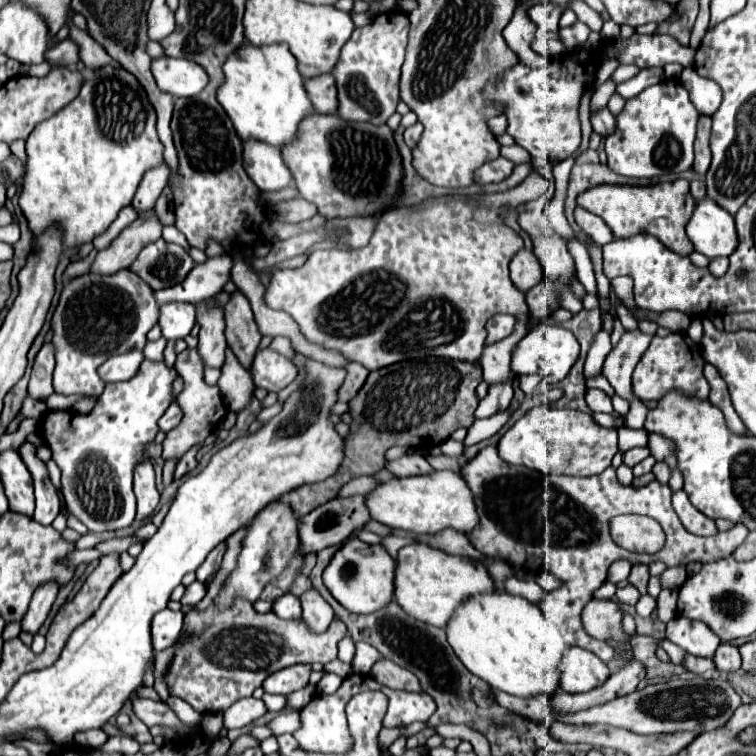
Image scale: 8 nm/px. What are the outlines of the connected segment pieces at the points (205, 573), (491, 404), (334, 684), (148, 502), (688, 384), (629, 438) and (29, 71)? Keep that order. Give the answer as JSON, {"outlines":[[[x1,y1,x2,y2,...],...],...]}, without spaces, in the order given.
{"outlines":[[[220,544,220,546,216,546,216,548,212,550,212,554,210,554,210,556,202,562,202,566,196,570,196,578,198,578,198,580,208,580,208,578,220,568,224,550,226,550,224,544]],[[512,380,492,384,486,397,479,402,476,418,486,418,486,416,492,416,498,412,504,412,510,406,512,396,514,396]],[[324,672,322,680,318,682,318,692,320,694,332,694,332,692,338,690,340,684,342,684,342,678,340,676,336,676,332,672]],[[150,462,136,466,134,494,136,494,136,500,138,500,136,522,144,522,146,518,150,518,156,512,158,502,160,502,160,494,156,490,156,482,154,482,154,468,152,468]],[[668,334,666,338,654,336,650,342,650,348,644,352,642,360,634,370,634,376,632,376,634,394,644,402,660,400,668,392,680,392,690,398,708,400,710,386,702,374,702,366,704,362,700,360,700,350,688,336,684,334]],[[622,426,622,428,618,428,618,440,620,440,620,450,626,452,626,450,630,450,634,446,648,444,648,432,644,428,632,430,632,428]],[[46,62,36,65,24,65,22,67,22,73,35,77,44,77,50,70,51,67]]]}

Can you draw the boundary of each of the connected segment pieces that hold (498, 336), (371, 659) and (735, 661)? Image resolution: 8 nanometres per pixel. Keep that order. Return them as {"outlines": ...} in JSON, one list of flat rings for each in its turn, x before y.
{"outlines":[[[496,314,486,322,486,346,500,342,502,338,510,336,514,332,516,326,516,318,512,314]],[[356,642,356,654,352,660,352,668,360,676,368,676,370,668,376,660,380,660,380,652,374,646,368,646,366,642]],[[722,642,716,650,716,654,712,656,712,662,716,664,716,670,720,672,736,672,740,670,740,652,738,652,738,646,734,644,728,644,728,642]]]}

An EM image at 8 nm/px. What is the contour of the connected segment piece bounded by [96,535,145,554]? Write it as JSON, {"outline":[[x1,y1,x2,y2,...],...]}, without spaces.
{"outline":[[130,535,122,538,113,538,104,542,100,542,100,544,96,546,96,550,98,550,98,552,101,552,103,554,109,554,110,552,121,553,123,551,127,551,132,544,135,543,143,544,144,542,145,541,133,535]]}

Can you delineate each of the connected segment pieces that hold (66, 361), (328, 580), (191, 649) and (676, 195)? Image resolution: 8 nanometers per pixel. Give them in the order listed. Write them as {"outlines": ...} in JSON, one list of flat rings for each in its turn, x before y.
{"outlines":[[[120,270,112,276,100,274,84,274,70,280,60,296,58,308,52,316,54,328,54,348,56,348,56,368,54,368,54,392,56,394,102,394,102,378,98,376,98,366,112,354,112,348,126,346,144,346,148,330,158,322,158,304,152,296,148,284,140,282,140,278,130,270]],[[348,540,330,560,324,570,324,584,330,594,350,612,354,614,372,614,376,610,386,608,394,596,394,576,396,576,396,560,386,552,382,544,370,546,362,540]],[[242,598,236,600,232,608,218,610,218,608,208,608,204,612,194,612,190,610,184,620,184,630,190,632,190,638,176,650,174,662,168,670,168,690,174,696,180,696,186,700,196,712,206,714,206,712,216,712,216,710,226,710,230,708,236,700,252,696,256,688,262,686,262,682,276,670,282,670,292,664,314,664,322,662,328,664,330,660,336,658,336,644,346,636,346,626,334,618,326,634,312,634,302,620,280,620,276,614,260,614,252,608,250,602]],[[674,180,674,182,660,182,654,186,594,186,576,198,578,206,598,214,614,232,616,238,628,238,634,234,652,234,664,246,674,250,676,254,688,256,694,246,688,240,684,226,688,224,694,212,694,198,690,196,688,180]]]}

